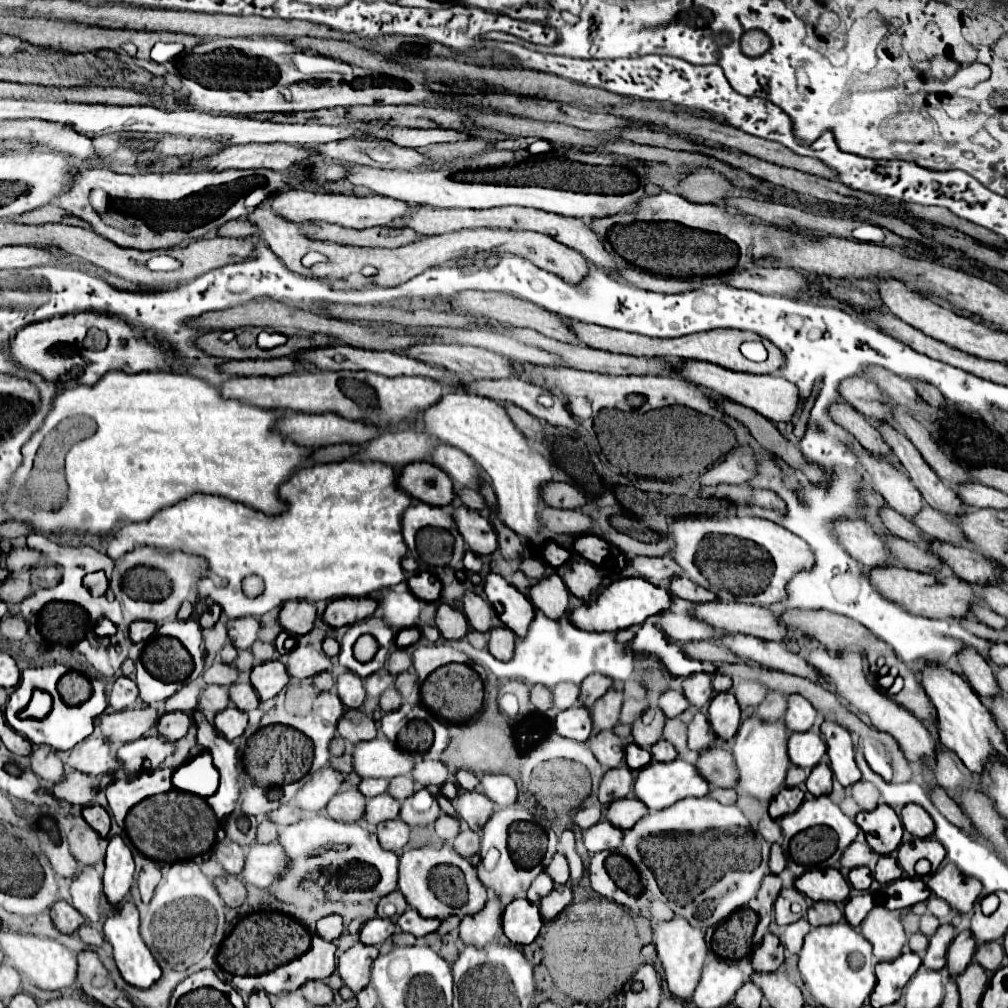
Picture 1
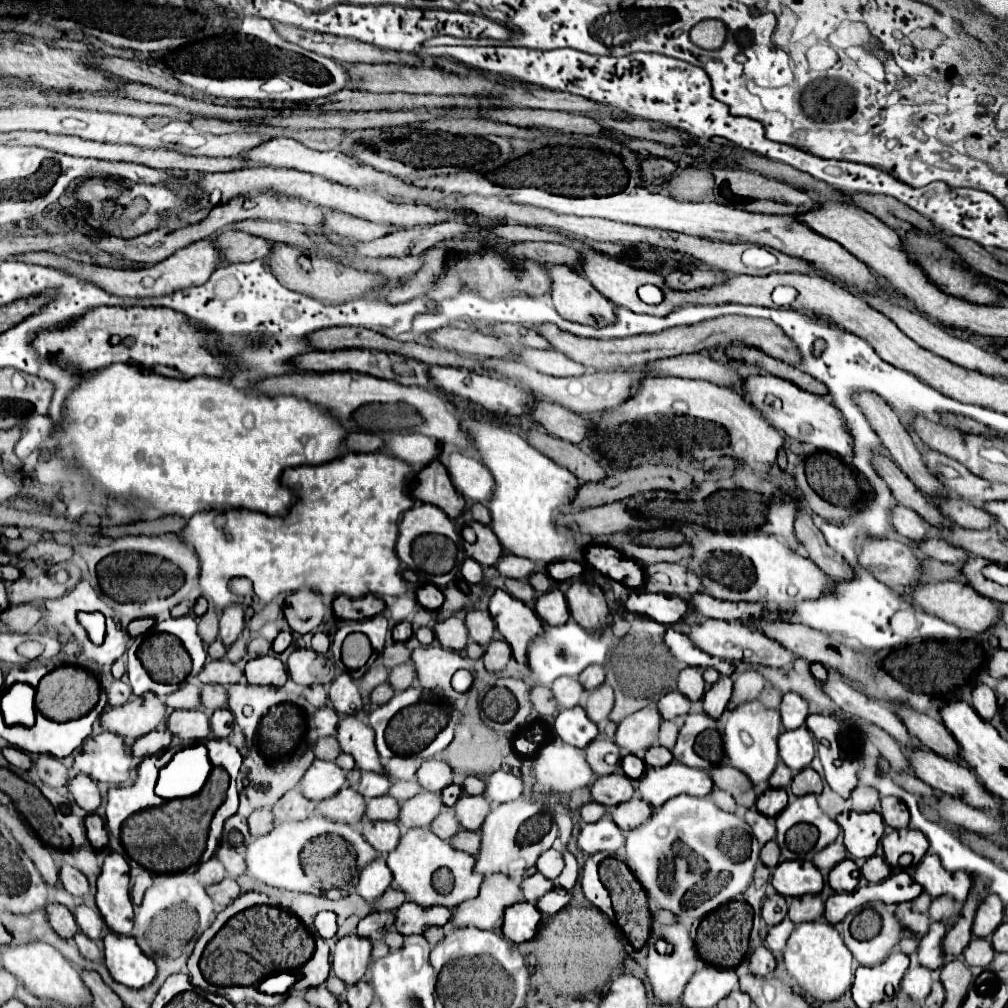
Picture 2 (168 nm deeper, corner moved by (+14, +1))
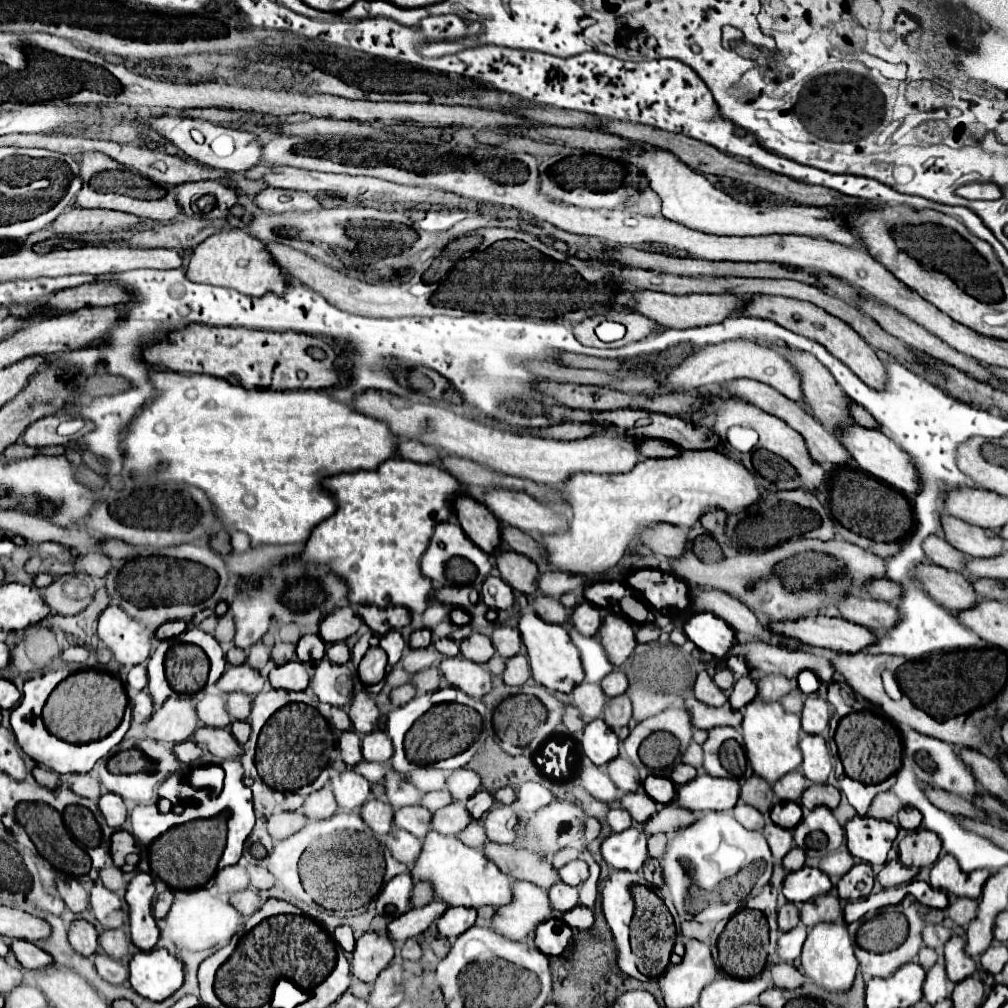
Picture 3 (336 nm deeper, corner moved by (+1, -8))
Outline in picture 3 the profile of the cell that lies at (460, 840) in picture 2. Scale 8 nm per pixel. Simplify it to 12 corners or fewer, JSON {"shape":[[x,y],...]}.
{"shape":[[487,843],[485,857],[503,873],[549,889],[551,863],[515,845]]}

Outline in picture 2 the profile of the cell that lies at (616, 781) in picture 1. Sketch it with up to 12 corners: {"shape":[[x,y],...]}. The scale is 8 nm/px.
{"shape":[[600,776],[592,798],[608,808],[634,796],[630,778]]}

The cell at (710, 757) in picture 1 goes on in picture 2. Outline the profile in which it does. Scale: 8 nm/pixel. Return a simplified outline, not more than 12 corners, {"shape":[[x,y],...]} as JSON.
{"shape":[[732,766],[710,770],[714,786],[744,808],[756,806],[752,782]]}

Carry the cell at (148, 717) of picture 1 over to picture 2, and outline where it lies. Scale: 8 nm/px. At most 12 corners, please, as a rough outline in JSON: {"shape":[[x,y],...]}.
{"shape":[[148,692],[102,714],[102,726],[134,740],[172,710]]}

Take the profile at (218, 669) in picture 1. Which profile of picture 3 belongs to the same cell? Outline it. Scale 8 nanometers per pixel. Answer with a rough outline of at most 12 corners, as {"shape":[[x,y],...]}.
{"shape":[[229,665],[215,685],[253,695],[265,679],[249,665]]}

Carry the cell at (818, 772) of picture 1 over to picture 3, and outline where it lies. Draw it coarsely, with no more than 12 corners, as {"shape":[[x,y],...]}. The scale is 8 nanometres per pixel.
{"shape":[[827,783],[805,789],[801,803],[807,809],[839,805],[839,791]]}

